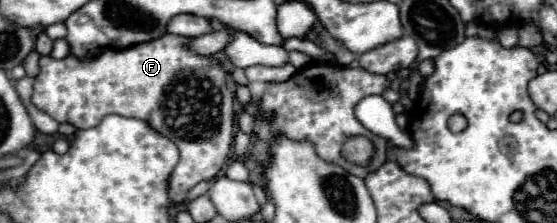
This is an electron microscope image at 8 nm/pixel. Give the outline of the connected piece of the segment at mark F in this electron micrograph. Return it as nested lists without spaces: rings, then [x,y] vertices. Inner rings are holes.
[[[164,34],[158,40],[130,46],[126,50],[106,50],[92,60],[76,60],[74,56],[54,60],[52,56],[40,56],[40,74],[34,78],[32,104],[52,116],[58,124],[72,124],[76,130],[96,126],[108,114],[120,114],[148,122],[150,128],[170,138],[180,150],[180,162],[168,180],[168,196],[172,204],[182,204],[186,192],[194,184],[218,176],[234,142],[234,94],[226,86],[228,72],[214,56],[190,52],[188,44],[190,38]]]

